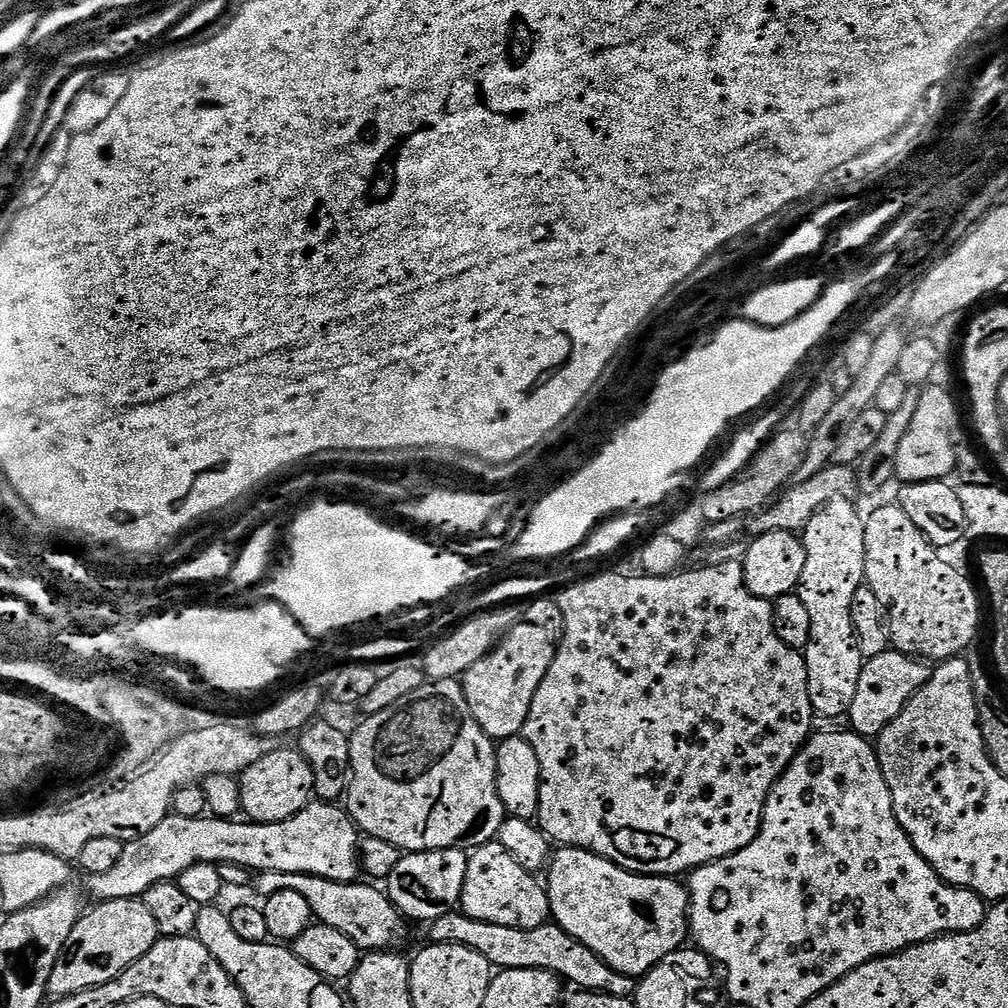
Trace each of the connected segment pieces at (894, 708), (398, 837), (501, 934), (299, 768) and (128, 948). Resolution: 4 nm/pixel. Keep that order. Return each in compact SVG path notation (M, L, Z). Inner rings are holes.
M889 650L878 654L873 660L865 663L862 674L858 678L858 690L854 693L854 702L847 712L851 720L851 731L865 738L879 736L898 714L910 702L910 698L926 683L930 668L923 660L911 656L903 656L901 652Z
M459 679L426 682L418 690L414 690L414 694L406 694L402 702L394 706L386 706L386 710L373 716L364 716L361 721L356 728L356 733L352 732L350 736L351 777L346 793L346 801L348 800L346 811L356 821L357 829L361 833L378 838L382 842L390 842L405 853L436 851L461 846L475 850L482 844L493 843L499 837L506 813L502 806L502 798L498 798L498 786L496 785L496 744L484 733L482 726L474 722L464 697L463 683Z
M453 910L431 921L427 928L428 944L466 946L482 954L482 958L486 958L486 962L490 962L496 970L509 968L553 972L561 981L568 983L569 980L570 983L576 984L572 986L577 989L602 992L606 996L628 998L636 991L637 981L633 977L606 966L606 962L602 962L602 958L598 958L594 950L582 946L578 938L566 934L566 930L562 930L554 922L543 924L534 930L514 930L510 926L494 926L494 922L478 922L478 918L470 918L465 912Z
M277 746L238 776L240 806L249 821L273 824L296 816L313 799L314 774L306 758L295 747Z
M118 898L117 900L101 900L81 915L80 921L70 930L70 938L66 938L66 946L50 974L48 996L59 998L78 994L82 990L90 990L94 986L102 986L102 982L110 982L126 970L138 958L154 946L161 934L146 910L143 899Z

